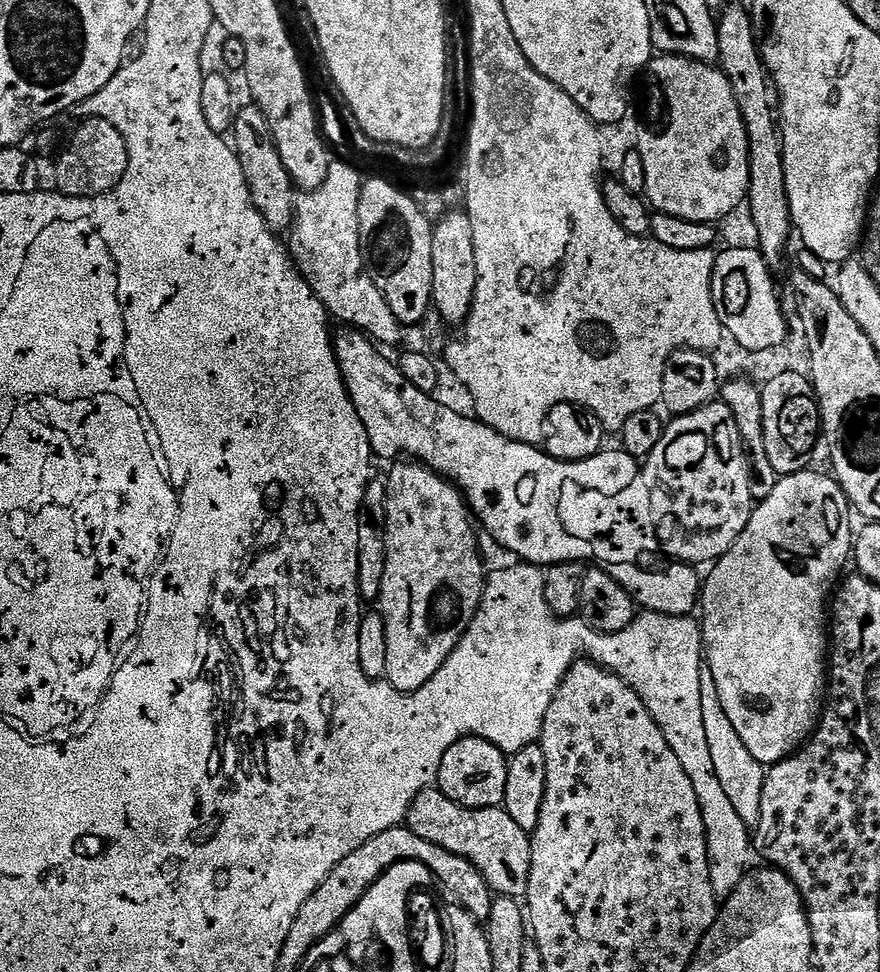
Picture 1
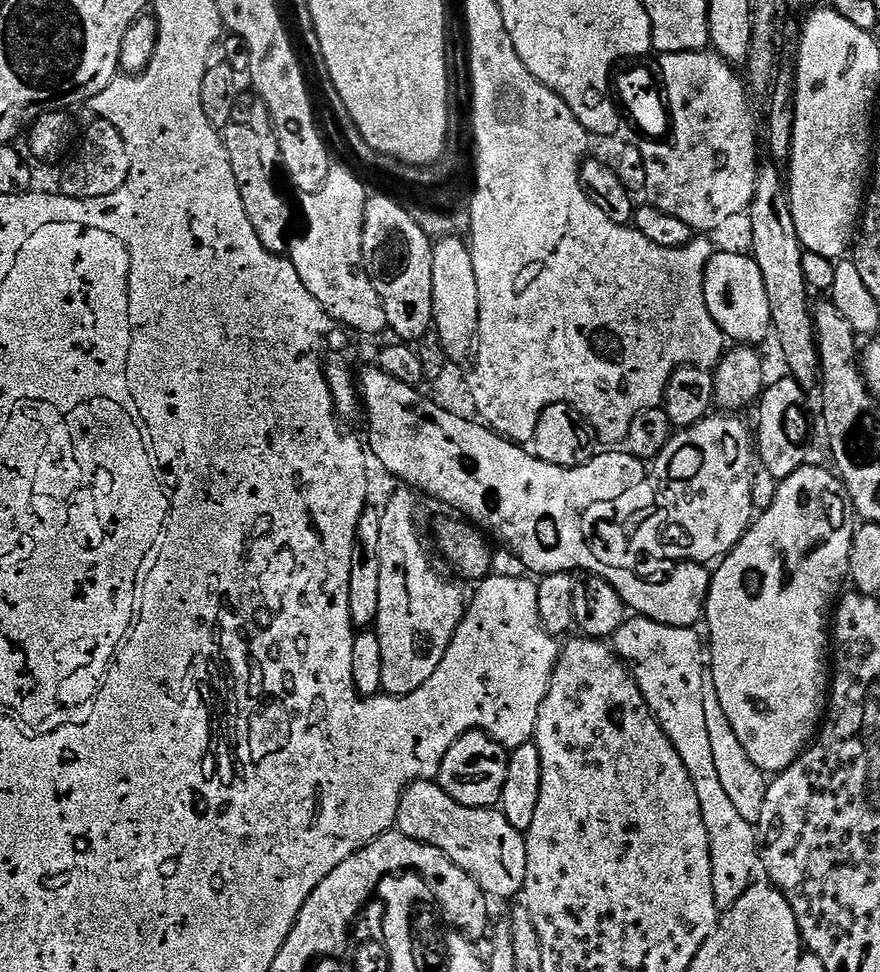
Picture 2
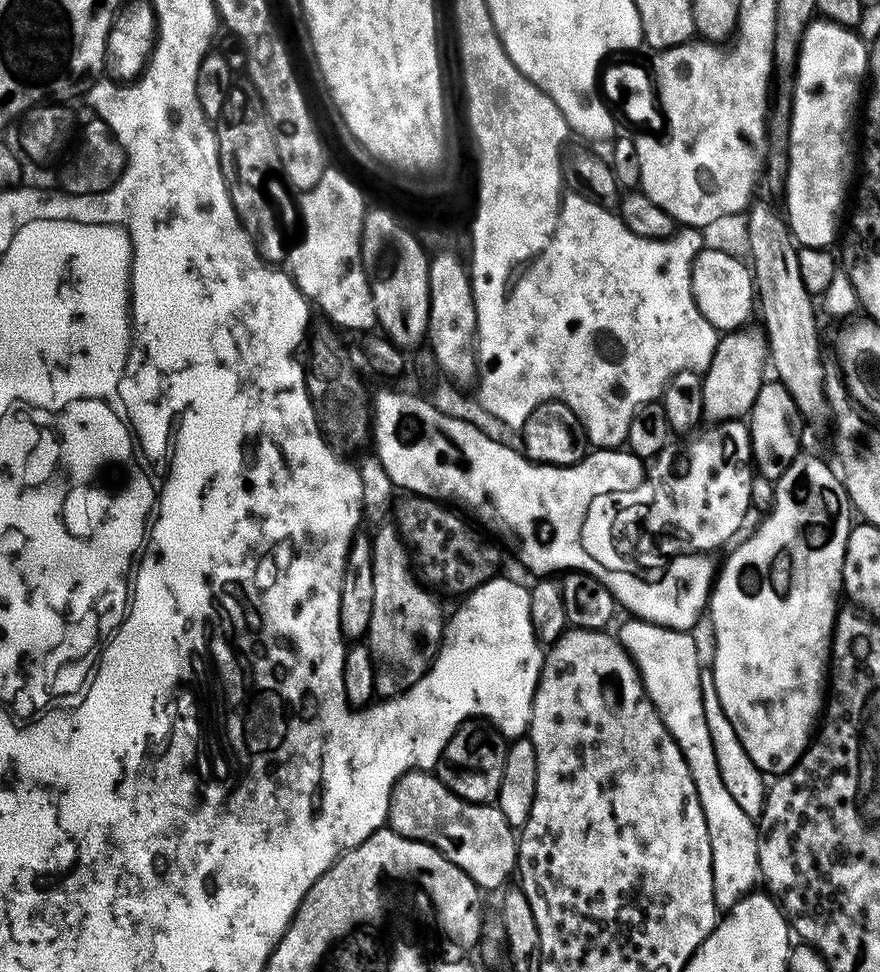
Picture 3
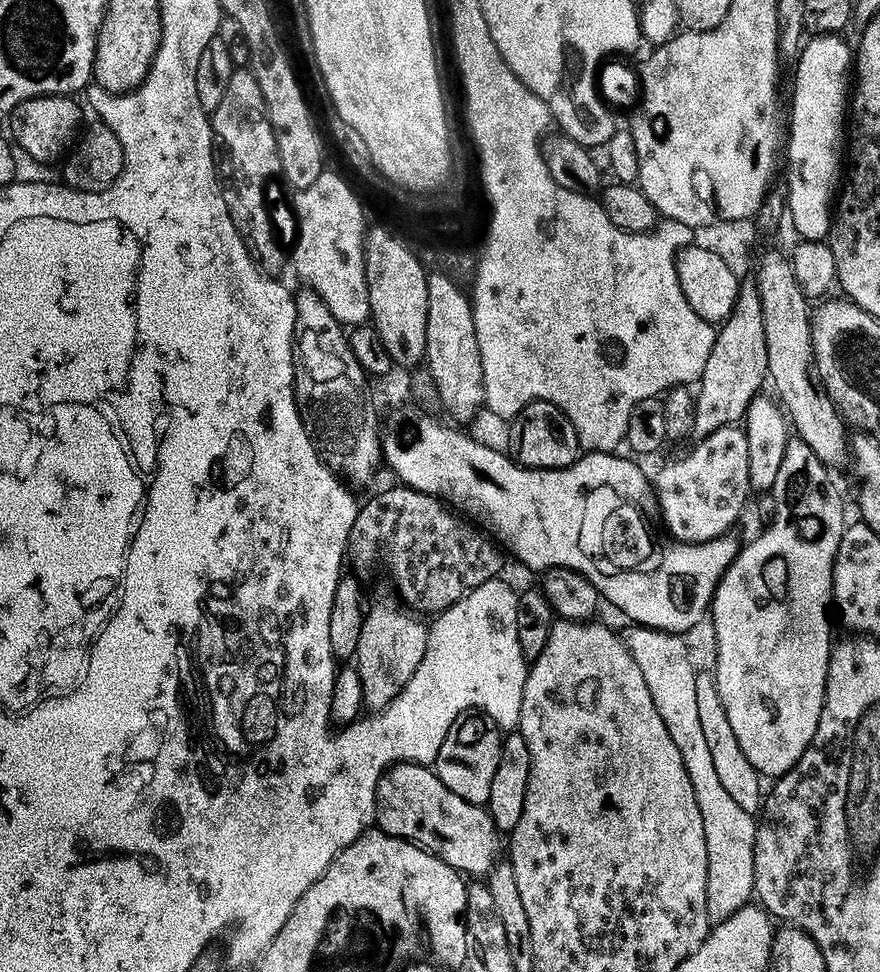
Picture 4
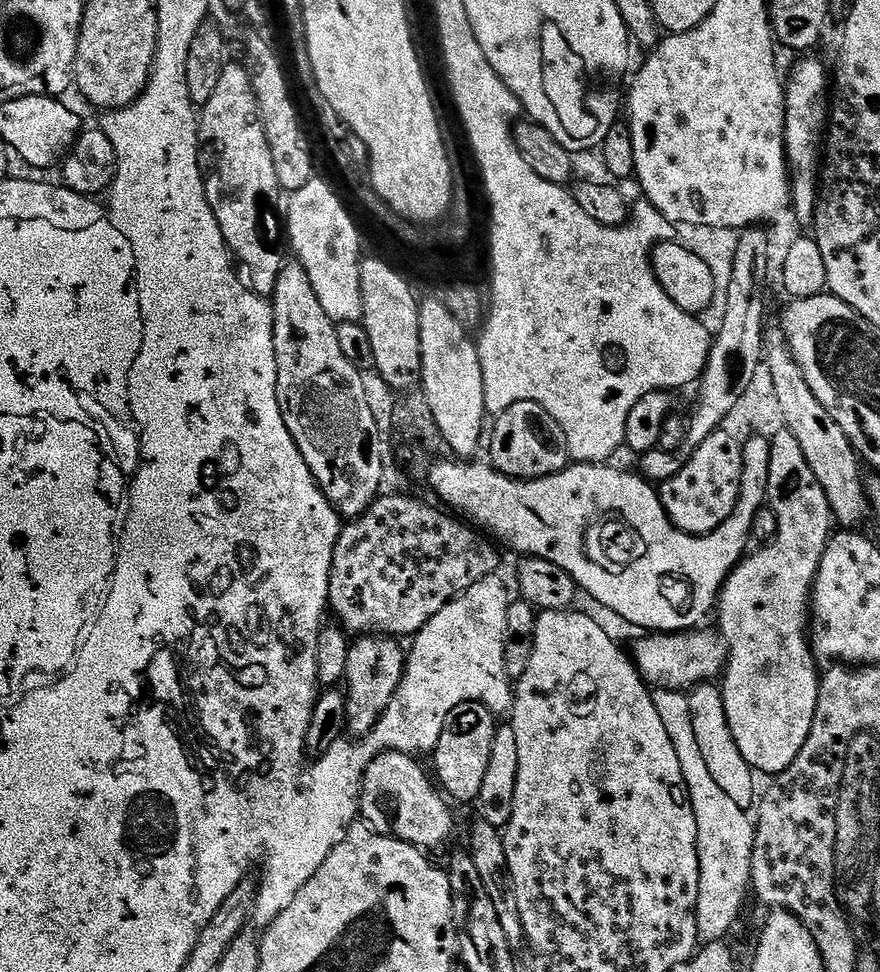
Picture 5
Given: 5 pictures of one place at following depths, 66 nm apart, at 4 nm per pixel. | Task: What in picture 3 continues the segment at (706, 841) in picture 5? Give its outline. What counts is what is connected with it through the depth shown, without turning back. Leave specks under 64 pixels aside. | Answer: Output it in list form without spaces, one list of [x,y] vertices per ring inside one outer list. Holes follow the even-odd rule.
[[[635,618],[629,621],[618,632],[620,645],[636,663],[644,689],[690,766],[690,774],[694,778],[694,786],[698,786],[698,798],[706,814],[706,826],[710,830],[716,907],[720,910],[733,908],[745,896],[757,891],[761,883],[760,834],[757,821],[747,816],[738,802],[734,802],[730,790],[726,790],[726,782],[722,782],[722,770],[718,770],[718,754],[714,754],[710,726],[706,726],[700,677],[702,665],[696,640],[688,632],[675,632],[672,628],[648,624],[645,620]]]

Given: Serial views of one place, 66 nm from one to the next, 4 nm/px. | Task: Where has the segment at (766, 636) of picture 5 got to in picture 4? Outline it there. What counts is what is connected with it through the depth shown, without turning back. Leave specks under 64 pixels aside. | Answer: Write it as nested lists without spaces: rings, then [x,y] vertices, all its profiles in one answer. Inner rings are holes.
[[[799,438],[789,439],[786,446],[786,458],[782,462],[782,470],[778,470],[778,478],[772,485],[770,493],[771,499],[776,499],[776,521],[753,542],[752,545],[745,547],[732,567],[724,574],[719,588],[716,589],[715,597],[710,609],[710,620],[716,623],[716,668],[714,675],[718,694],[722,706],[726,710],[726,718],[730,718],[730,726],[734,729],[734,738],[738,738],[738,746],[742,746],[742,754],[756,767],[761,777],[779,778],[785,776],[787,772],[796,765],[806,754],[806,750],[814,742],[814,734],[818,734],[818,722],[822,722],[822,710],[826,702],[826,690],[828,689],[828,671],[832,661],[832,624],[828,621],[828,607],[831,609],[834,604],[834,593],[832,583],[834,582],[834,570],[836,569],[836,559],[838,550],[842,546],[844,529],[844,500],[840,497],[840,492],[836,489],[836,484],[831,480],[829,469],[806,446],[806,442]]]

